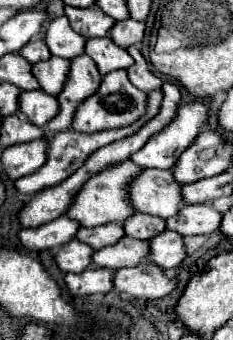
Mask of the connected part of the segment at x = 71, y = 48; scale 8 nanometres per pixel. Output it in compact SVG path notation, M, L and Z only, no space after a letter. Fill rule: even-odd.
M55 17L47 29L45 29L45 45L47 49L63 59L73 59L77 55L83 53L85 47L85 37L81 37L79 33L75 33L69 25L69 19L63 17Z

